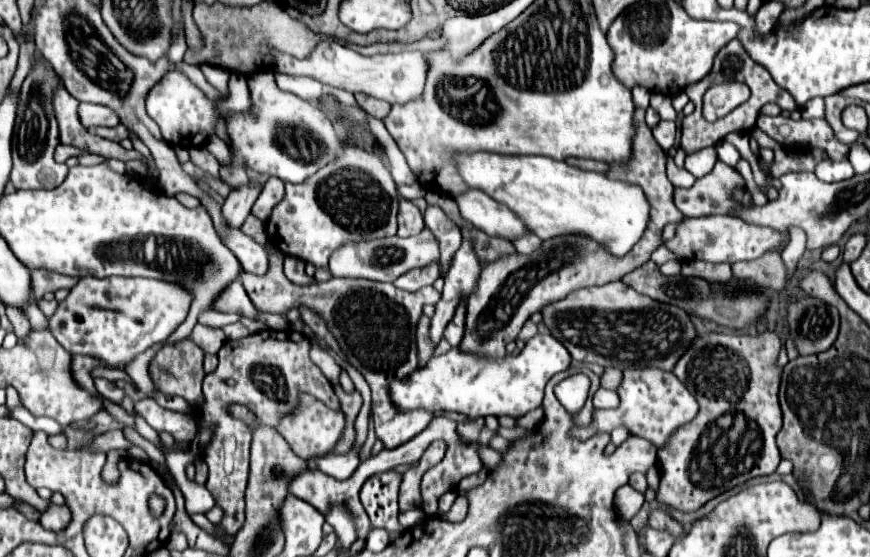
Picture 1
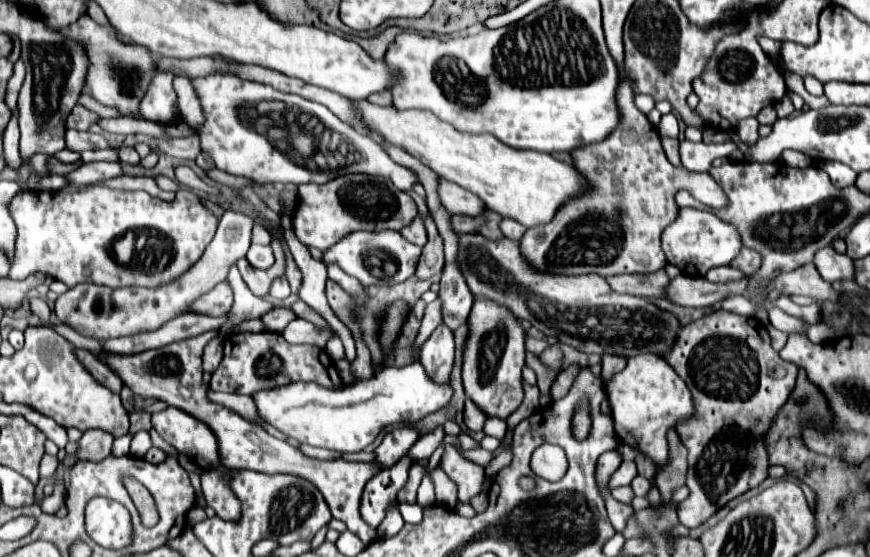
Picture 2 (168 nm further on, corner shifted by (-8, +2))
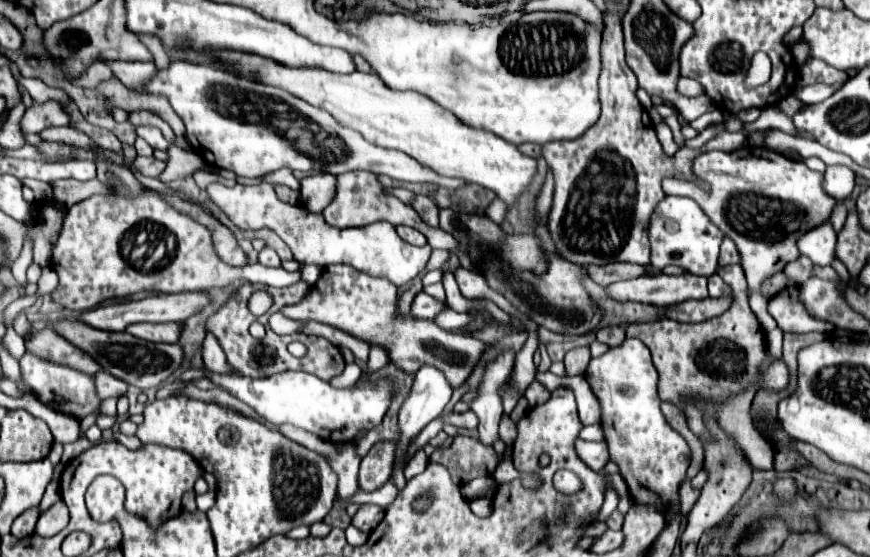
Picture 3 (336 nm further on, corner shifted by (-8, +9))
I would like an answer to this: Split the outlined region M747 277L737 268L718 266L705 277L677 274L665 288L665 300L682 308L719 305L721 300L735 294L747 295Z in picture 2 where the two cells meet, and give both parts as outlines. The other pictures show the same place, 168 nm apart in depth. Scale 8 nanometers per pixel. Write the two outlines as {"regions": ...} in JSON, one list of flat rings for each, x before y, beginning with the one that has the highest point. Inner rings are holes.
{"regions":[[[718,266,716,268,711,268,706,273,706,280,715,283,728,283,737,282,744,279,744,273,741,273,737,268,732,268,731,266]],[[683,273,677,274,665,288,665,300,682,308,700,308,705,306,719,305,721,300,735,294,747,295,746,287,748,285,747,277,737,282,715,283,706,280,706,277,687,276]]]}

